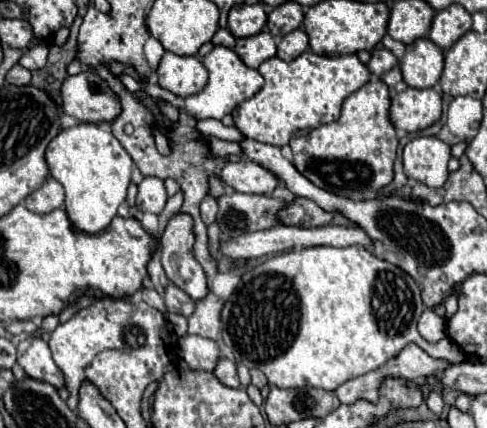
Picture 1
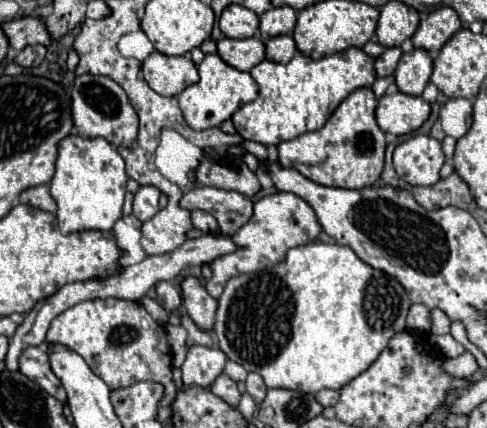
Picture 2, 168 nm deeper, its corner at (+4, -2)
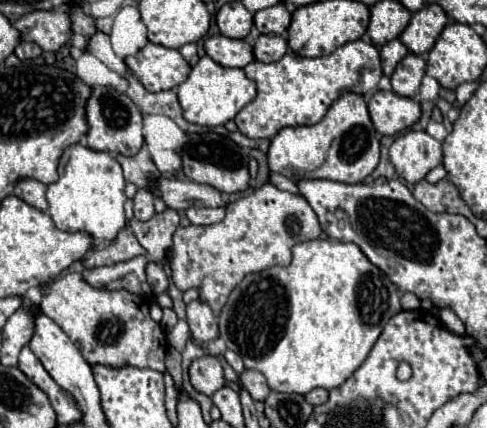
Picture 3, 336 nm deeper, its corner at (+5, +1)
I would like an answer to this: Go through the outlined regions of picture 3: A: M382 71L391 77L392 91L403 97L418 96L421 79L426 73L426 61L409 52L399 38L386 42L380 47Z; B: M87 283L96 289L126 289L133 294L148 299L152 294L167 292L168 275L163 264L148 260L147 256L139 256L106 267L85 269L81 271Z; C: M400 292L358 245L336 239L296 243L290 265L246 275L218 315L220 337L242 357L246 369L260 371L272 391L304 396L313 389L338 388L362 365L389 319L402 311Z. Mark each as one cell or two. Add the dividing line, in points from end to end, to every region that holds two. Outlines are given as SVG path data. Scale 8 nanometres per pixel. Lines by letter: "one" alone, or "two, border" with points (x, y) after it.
A: two, border (410, 52), (394, 67), (391, 76)
B: two, border (148, 260), (144, 270), (146, 281), (152, 293)
C: one

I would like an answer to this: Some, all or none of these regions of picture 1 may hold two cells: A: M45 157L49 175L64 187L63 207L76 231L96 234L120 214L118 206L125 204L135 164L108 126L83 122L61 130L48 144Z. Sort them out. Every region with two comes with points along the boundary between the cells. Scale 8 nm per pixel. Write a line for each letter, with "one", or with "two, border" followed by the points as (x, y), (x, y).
A: one

